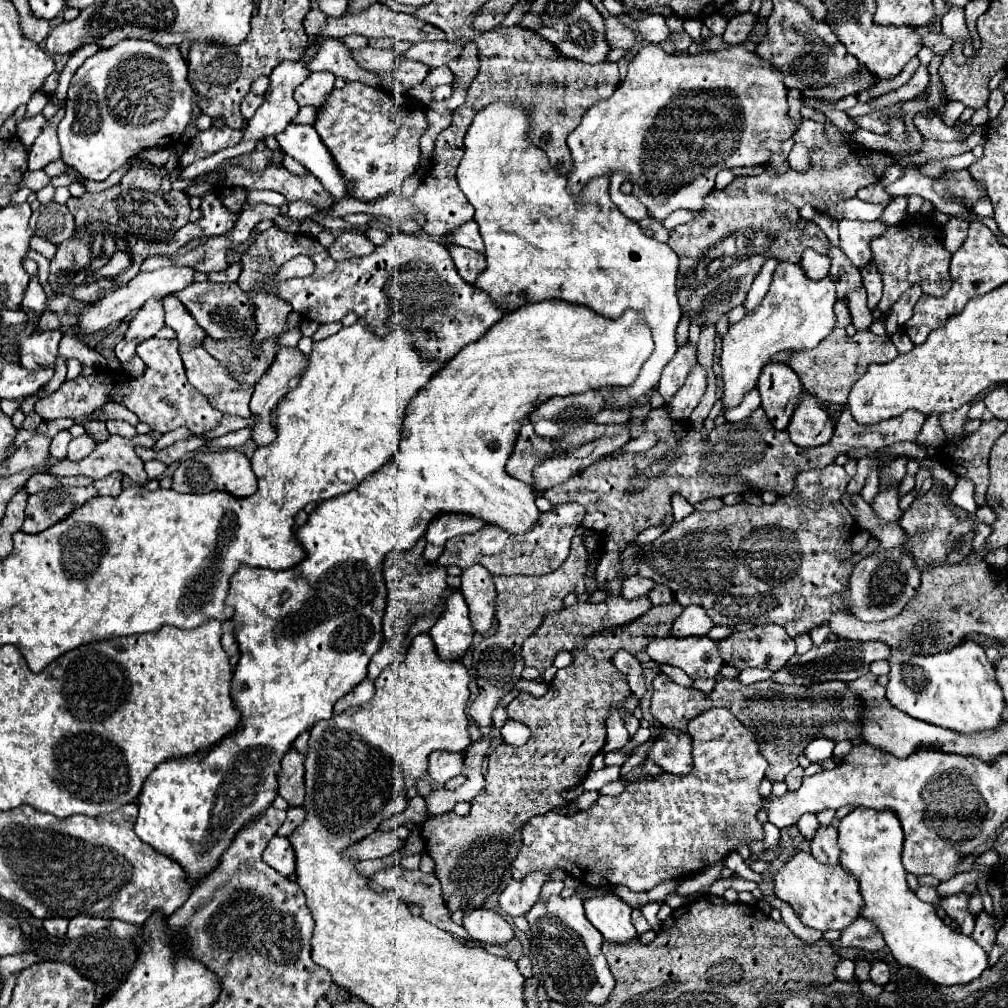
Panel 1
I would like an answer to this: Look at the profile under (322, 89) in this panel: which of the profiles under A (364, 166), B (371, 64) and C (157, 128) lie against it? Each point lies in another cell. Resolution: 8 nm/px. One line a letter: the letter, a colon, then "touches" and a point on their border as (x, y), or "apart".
A: touches (325, 97)
B: apart
C: apart

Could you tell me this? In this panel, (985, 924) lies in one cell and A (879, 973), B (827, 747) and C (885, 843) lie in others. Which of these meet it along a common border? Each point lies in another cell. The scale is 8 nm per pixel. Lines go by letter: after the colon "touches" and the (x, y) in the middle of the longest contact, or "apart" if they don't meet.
A: apart
B: apart
C: touches (978, 944)

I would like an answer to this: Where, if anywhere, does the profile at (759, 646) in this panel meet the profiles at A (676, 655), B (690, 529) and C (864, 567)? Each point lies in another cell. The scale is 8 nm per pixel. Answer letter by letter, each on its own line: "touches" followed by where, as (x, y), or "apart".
A: touches (719, 653)
B: touches (779, 624)
C: apart

